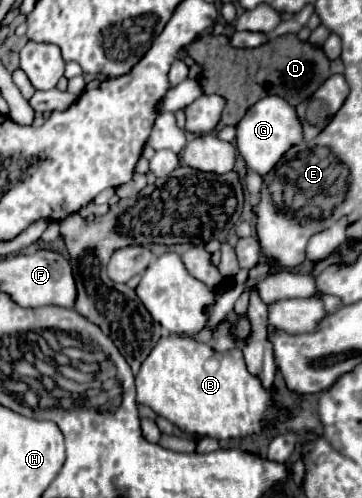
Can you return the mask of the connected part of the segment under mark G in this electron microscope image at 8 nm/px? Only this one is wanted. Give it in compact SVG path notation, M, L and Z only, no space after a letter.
M271 95L261 101L257 101L241 119L237 127L237 149L239 155L245 159L247 167L261 177L265 177L275 163L281 159L281 155L303 141L303 129L299 123L299 117L295 113L295 107L291 107L283 97Z

